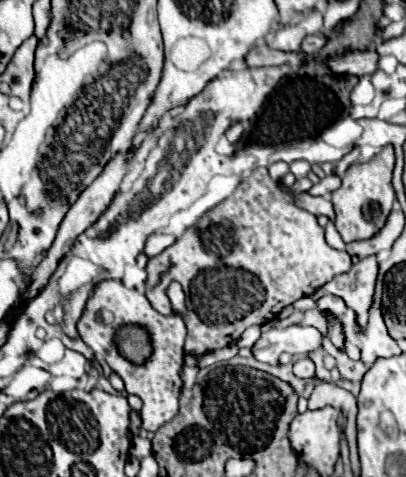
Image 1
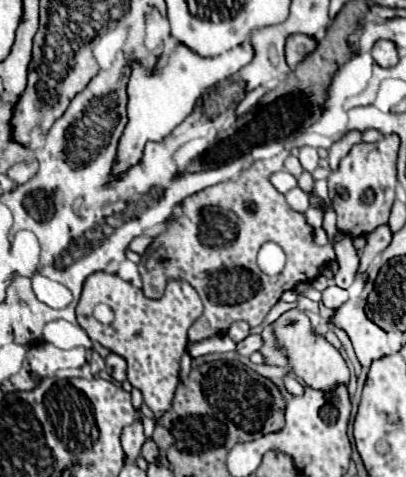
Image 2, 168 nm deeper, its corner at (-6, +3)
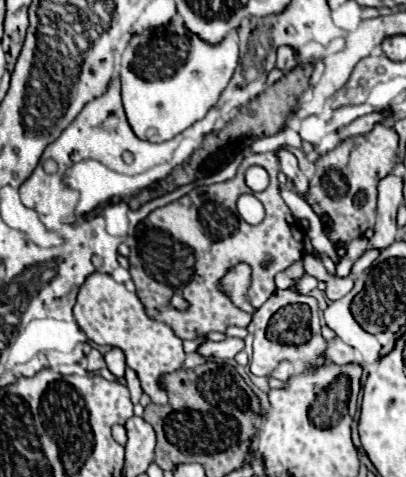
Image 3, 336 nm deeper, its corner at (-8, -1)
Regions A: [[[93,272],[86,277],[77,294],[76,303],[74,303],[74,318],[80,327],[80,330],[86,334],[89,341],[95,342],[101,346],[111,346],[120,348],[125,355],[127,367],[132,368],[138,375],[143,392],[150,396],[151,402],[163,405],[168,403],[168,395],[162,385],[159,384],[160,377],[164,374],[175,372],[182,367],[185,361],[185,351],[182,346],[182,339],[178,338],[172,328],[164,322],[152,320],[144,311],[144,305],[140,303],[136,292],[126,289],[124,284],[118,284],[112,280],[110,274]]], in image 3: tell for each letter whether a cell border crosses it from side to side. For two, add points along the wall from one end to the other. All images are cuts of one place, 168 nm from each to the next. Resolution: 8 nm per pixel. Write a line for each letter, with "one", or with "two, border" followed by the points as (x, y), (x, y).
A: one

